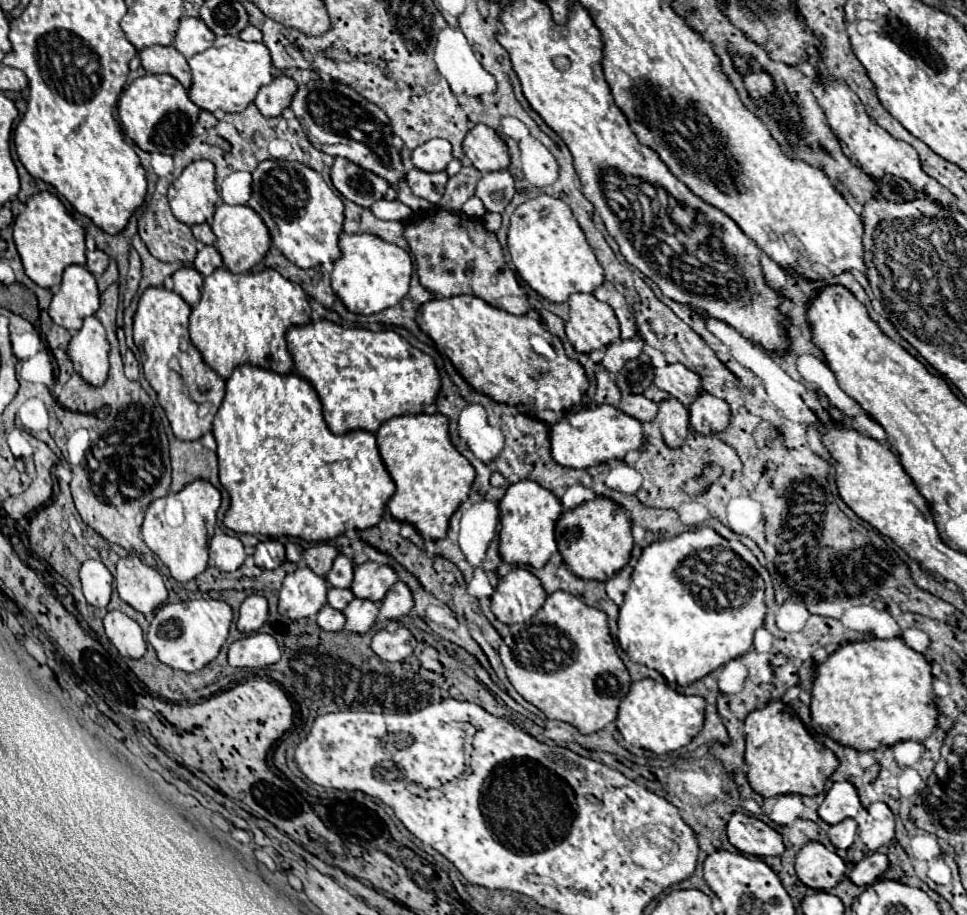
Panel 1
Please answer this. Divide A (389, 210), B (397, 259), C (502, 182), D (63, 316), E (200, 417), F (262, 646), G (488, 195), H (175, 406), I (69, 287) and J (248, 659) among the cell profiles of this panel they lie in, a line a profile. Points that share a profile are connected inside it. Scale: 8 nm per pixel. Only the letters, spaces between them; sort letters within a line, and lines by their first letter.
A
B
C G
D I
E H
F J

